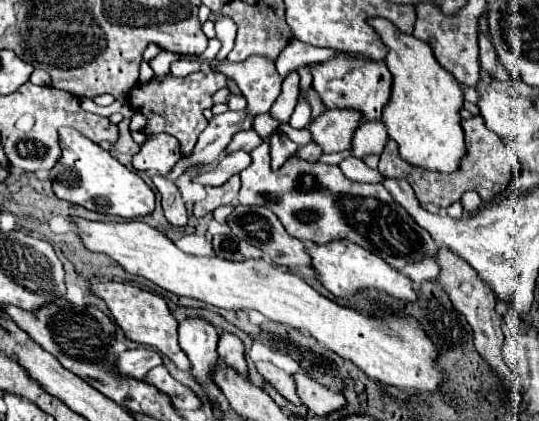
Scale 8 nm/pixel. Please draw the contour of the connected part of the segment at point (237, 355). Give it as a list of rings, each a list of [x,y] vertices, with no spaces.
[[[221,331],[219,333],[219,359],[231,367],[235,367],[241,375],[247,375],[247,363],[245,363],[245,355],[243,355],[245,347],[243,347],[243,341],[229,333],[229,331]]]

